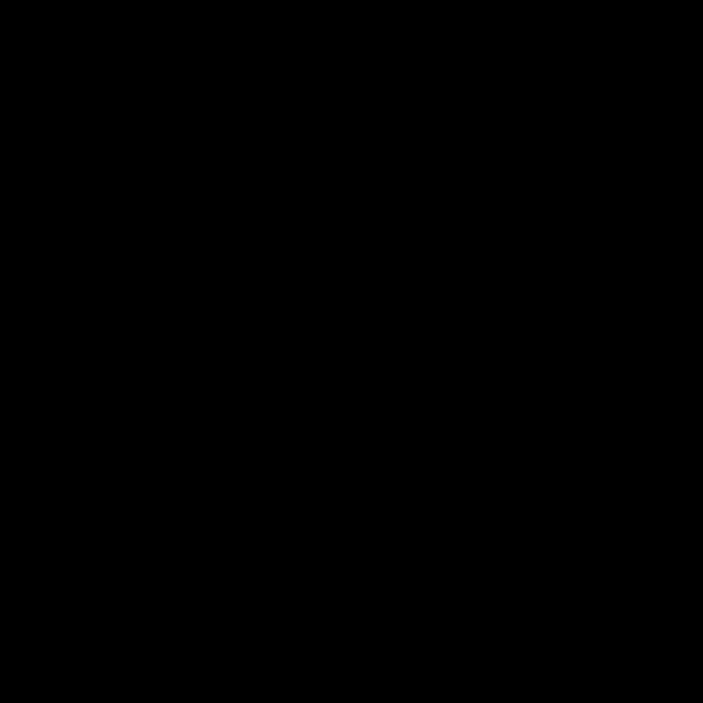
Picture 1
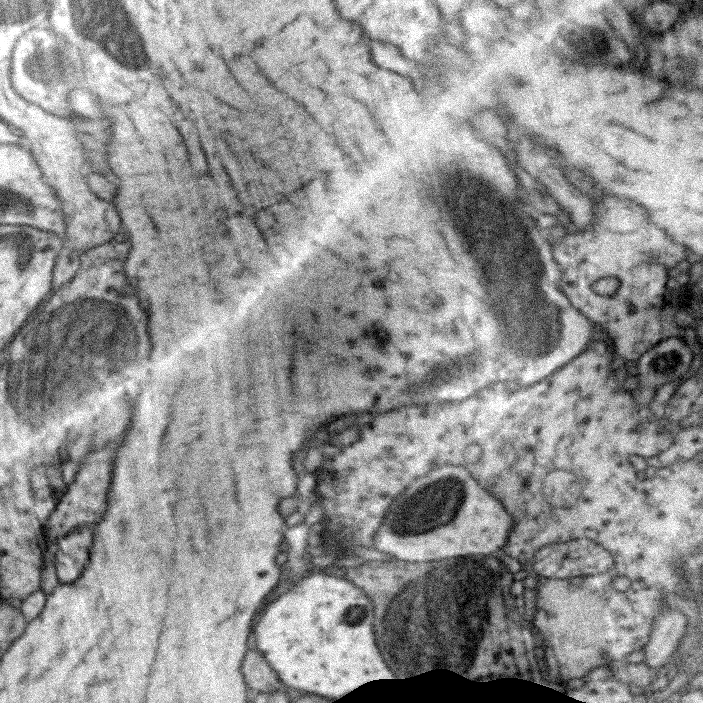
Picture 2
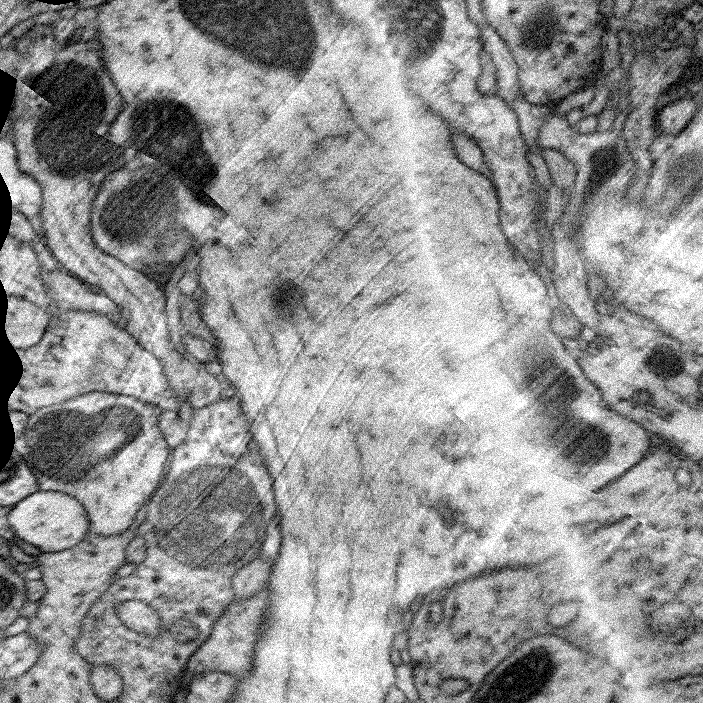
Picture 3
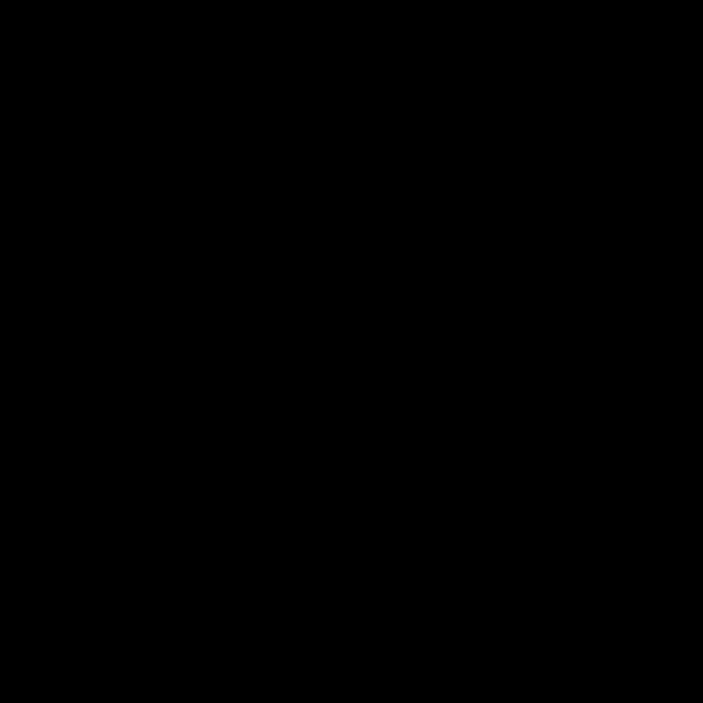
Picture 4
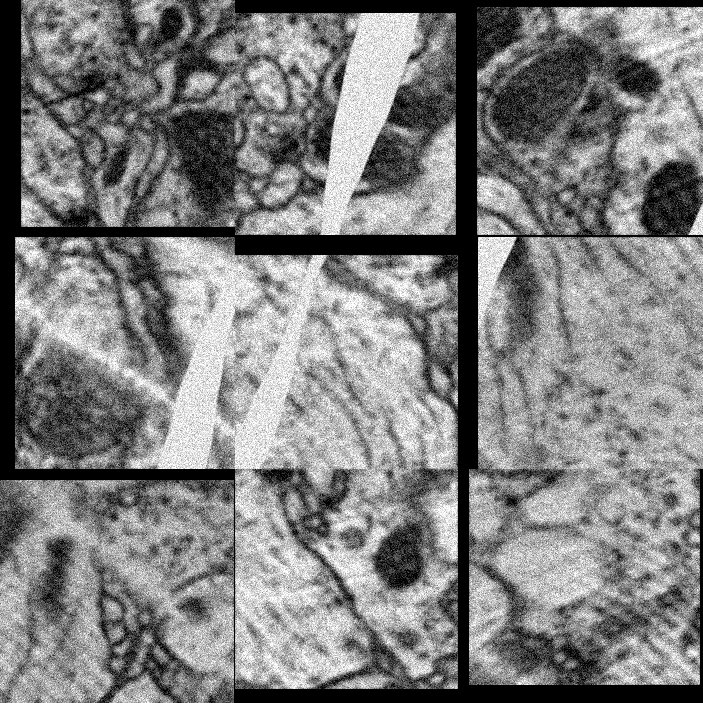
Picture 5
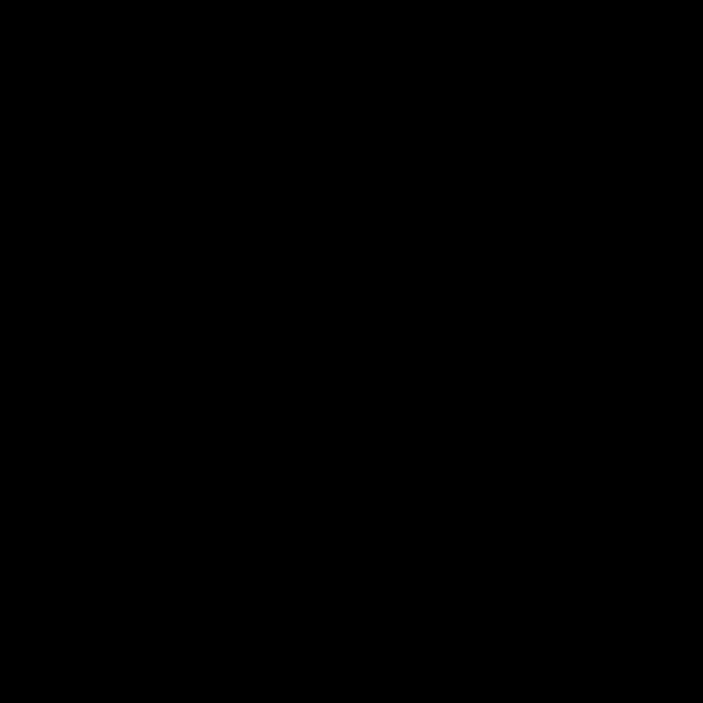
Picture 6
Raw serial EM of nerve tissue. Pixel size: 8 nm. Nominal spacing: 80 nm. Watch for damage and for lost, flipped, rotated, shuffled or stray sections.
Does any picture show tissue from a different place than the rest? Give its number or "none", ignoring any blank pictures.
none

